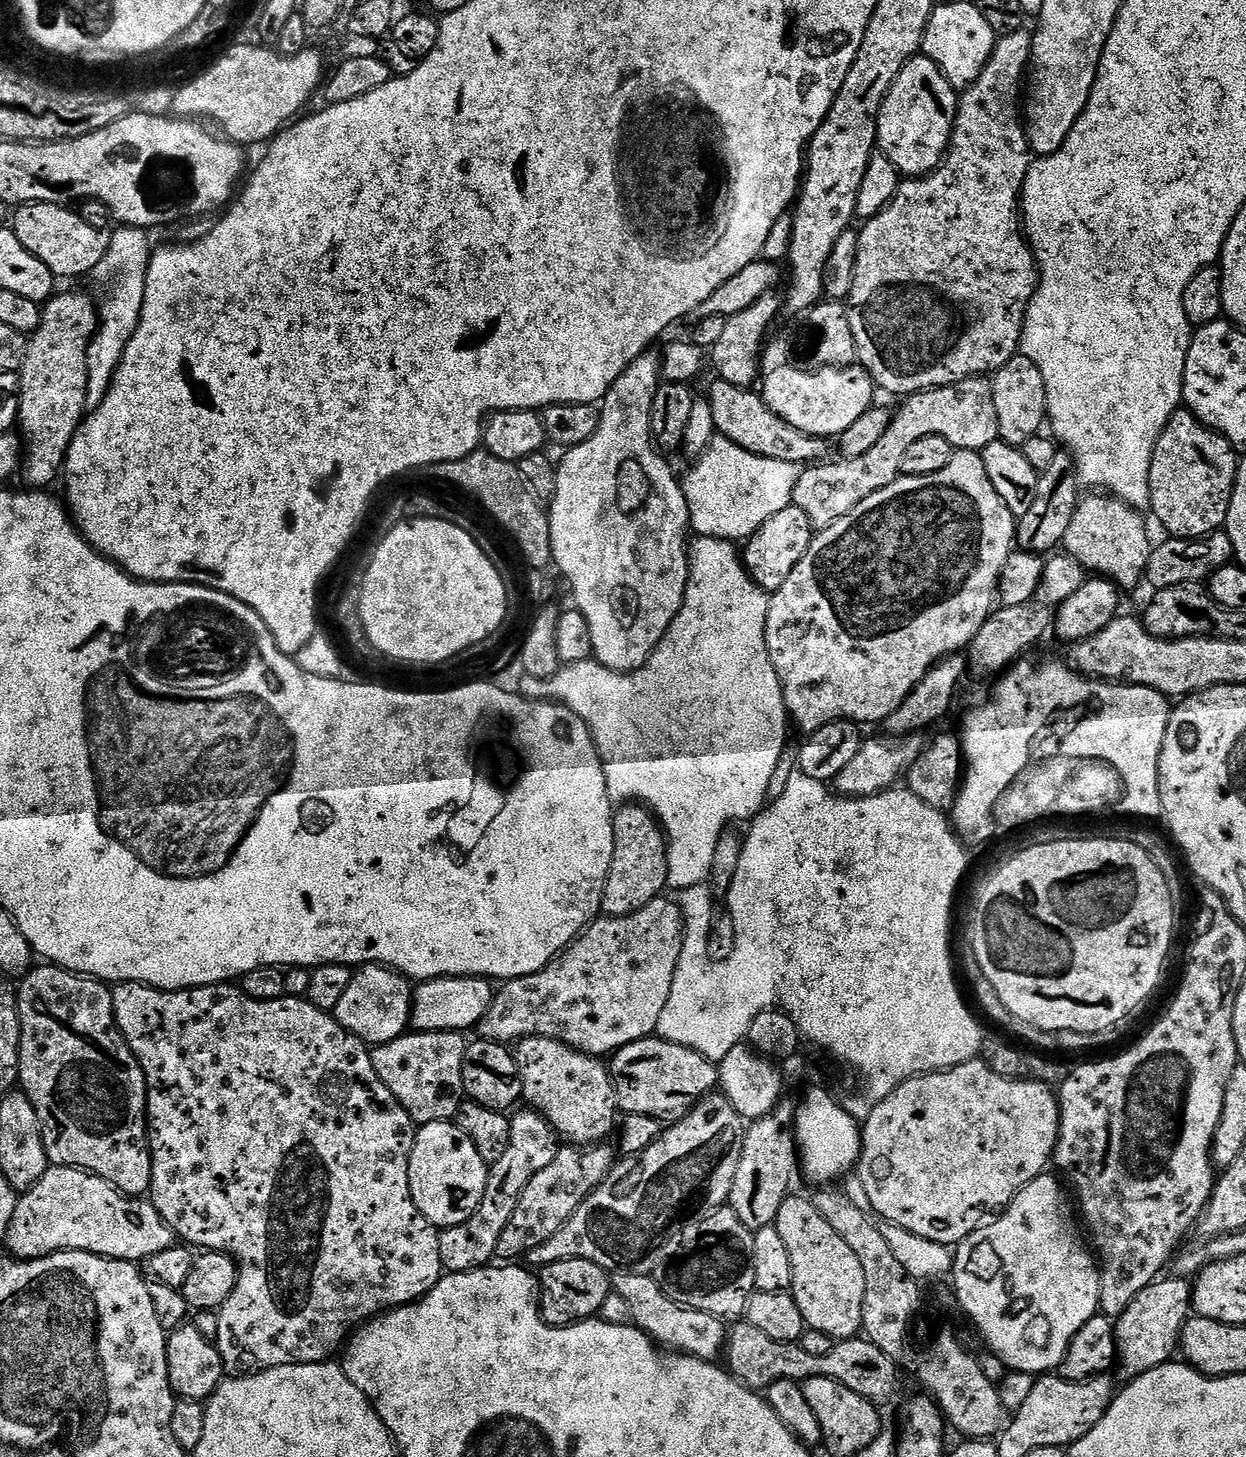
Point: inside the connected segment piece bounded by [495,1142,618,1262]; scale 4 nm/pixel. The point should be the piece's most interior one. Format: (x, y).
(557, 1190)

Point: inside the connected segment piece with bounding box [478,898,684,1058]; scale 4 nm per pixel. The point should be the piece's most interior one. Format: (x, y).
(610, 988)

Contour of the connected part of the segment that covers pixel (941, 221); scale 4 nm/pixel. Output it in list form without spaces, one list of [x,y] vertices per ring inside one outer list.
[[[1021,30],[1006,34],[996,41],[986,70],[974,82],[971,88],[963,89],[956,109],[956,125],[952,128],[952,143],[948,146],[948,155],[935,172],[919,178],[901,179],[896,196],[874,218],[863,221],[859,229],[858,262],[854,270],[854,290],[850,290],[846,307],[850,318],[850,330],[854,330],[856,358],[859,367],[872,375],[872,383],[877,389],[893,392],[899,398],[907,398],[913,392],[925,392],[931,388],[941,388],[968,380],[971,376],[987,377],[994,374],[1006,362],[1010,362],[1020,352],[1020,339],[1024,329],[1026,310],[1036,293],[1038,283],[1038,265],[1036,256],[1024,235],[1022,227],[1022,209],[1020,194],[1024,191],[1026,174],[1034,159],[1034,153],[1028,146],[1028,130],[1022,119],[1022,93],[1026,88],[1026,77],[1030,72],[1032,59],[1033,33]]]

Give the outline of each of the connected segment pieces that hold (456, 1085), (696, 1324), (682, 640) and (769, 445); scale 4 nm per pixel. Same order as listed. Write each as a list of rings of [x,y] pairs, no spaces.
[[[409,1031],[396,1040],[375,1045],[371,1049],[374,1070],[378,1070],[378,1078],[394,1094],[394,1098],[410,1114],[417,1125],[452,1120],[460,1105],[464,1103],[464,1087],[462,1086],[462,1058],[466,1047],[465,1037],[458,1032],[418,1032]]]
[[[617,1272],[611,1277],[610,1288],[622,1294],[623,1300],[630,1305],[632,1324],[655,1340],[661,1349],[709,1362],[719,1361],[725,1355],[729,1325],[714,1314],[674,1303],[652,1276]]]
[[[696,536],[688,544],[688,581],[682,610],[678,610],[678,618],[670,622],[665,636],[658,642],[648,662],[633,672],[615,672],[607,669],[599,661],[591,658],[584,661],[565,664],[545,680],[524,676],[522,682],[523,695],[529,700],[546,700],[560,704],[570,709],[590,730],[596,753],[600,756],[600,765],[606,774],[608,797],[613,805],[638,803],[651,810],[656,819],[660,821],[661,828],[668,841],[668,888],[683,890],[690,886],[704,884],[712,875],[714,866],[714,850],[718,850],[718,838],[729,827],[731,820],[751,821],[760,815],[762,809],[769,803],[768,791],[770,782],[780,765],[780,759],[786,754],[784,748],[788,744],[788,728],[790,717],[784,707],[784,695],[778,674],[774,670],[774,662],[770,662],[770,650],[766,646],[766,614],[768,613],[769,593],[763,592],[759,586],[748,576],[744,569],[742,552],[731,540],[710,538],[709,536]]]
[[[717,379],[715,383],[707,399],[714,410],[714,422],[719,435],[742,446],[742,450],[750,454],[758,454],[762,458],[774,458],[778,462],[812,466],[827,457],[824,456],[828,452],[827,439],[810,436],[778,418],[759,391],[739,388],[722,379]]]

